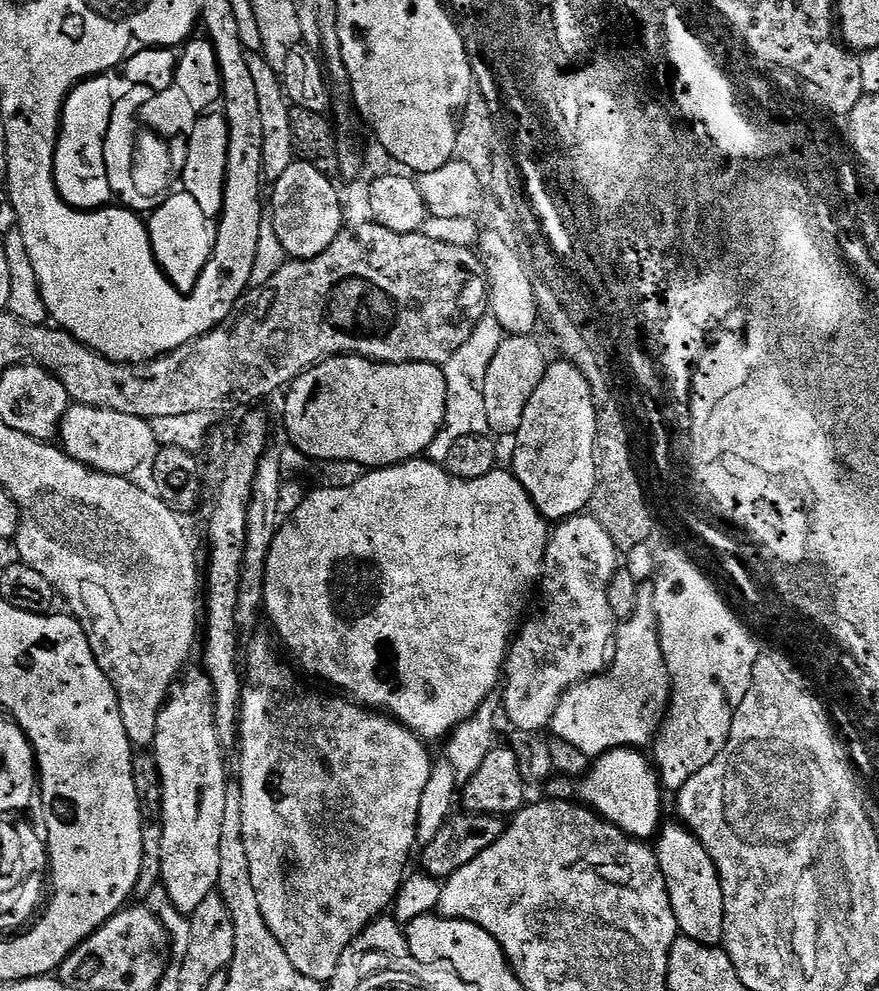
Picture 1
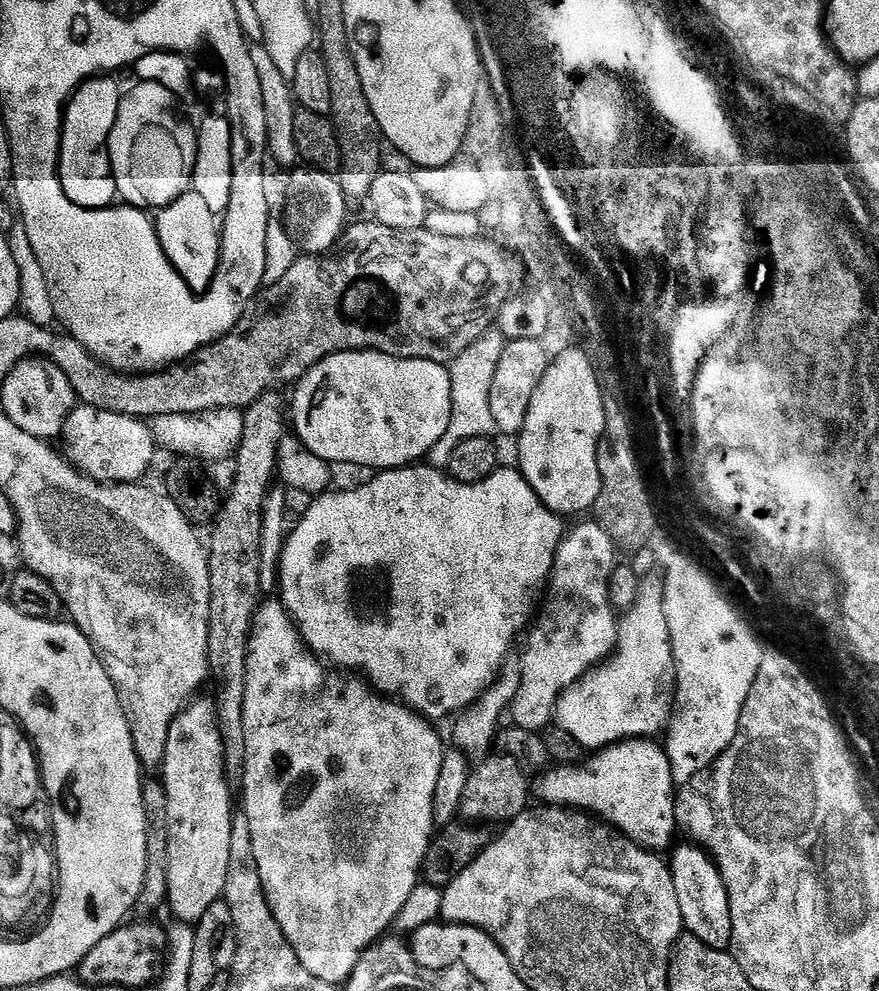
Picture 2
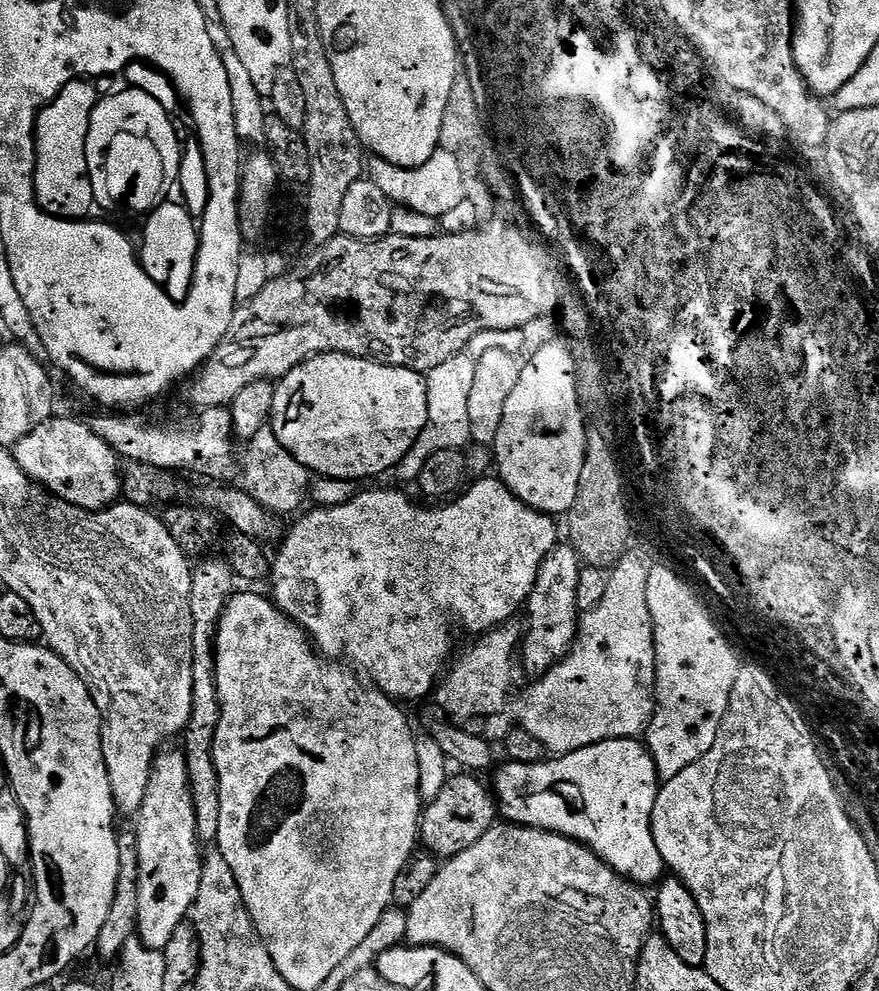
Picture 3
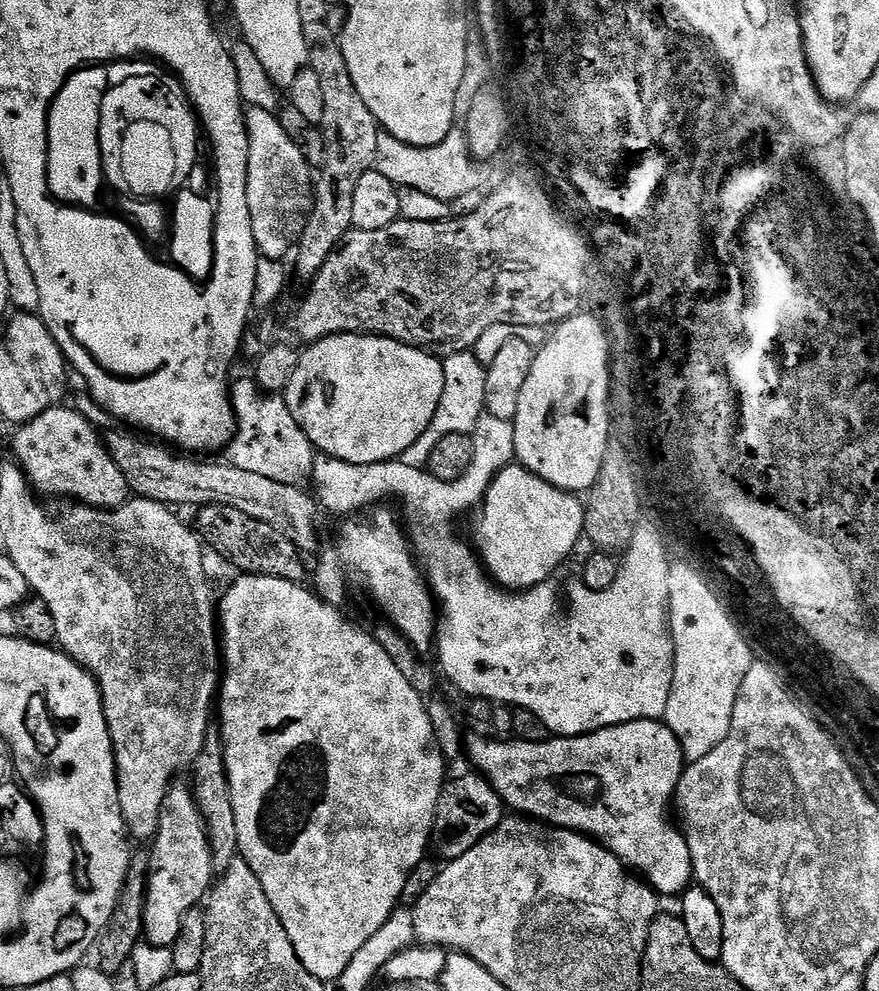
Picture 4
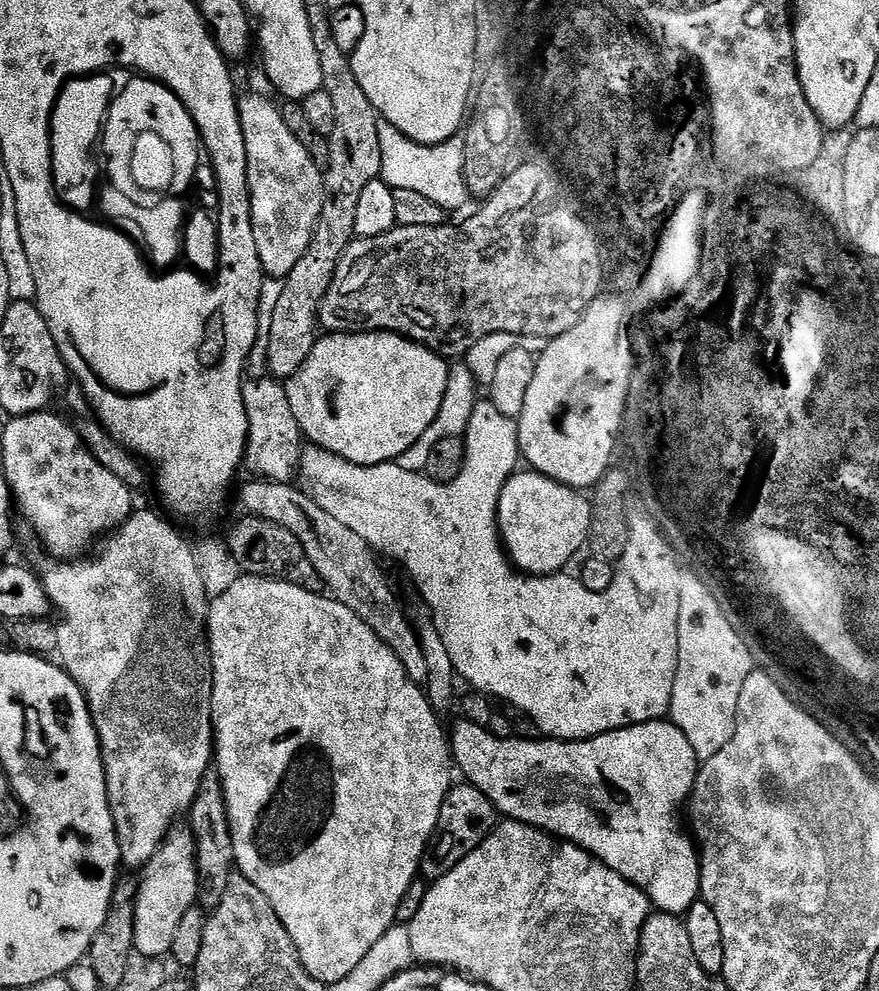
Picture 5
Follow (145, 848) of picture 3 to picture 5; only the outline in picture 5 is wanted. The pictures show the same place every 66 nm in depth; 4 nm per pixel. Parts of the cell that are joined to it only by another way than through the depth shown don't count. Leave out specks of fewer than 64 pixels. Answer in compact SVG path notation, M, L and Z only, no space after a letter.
M173 827L168 833L154 858L144 865L140 880L140 889L136 892L136 908L134 908L134 938L135 949L147 958L164 958L171 953L174 943L174 934L177 933L178 922L186 915L186 910L190 910L198 904L198 897L201 895L199 884L199 870L196 868L196 838L187 827Z

